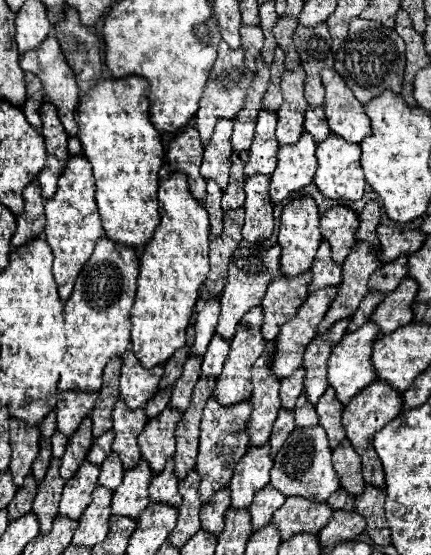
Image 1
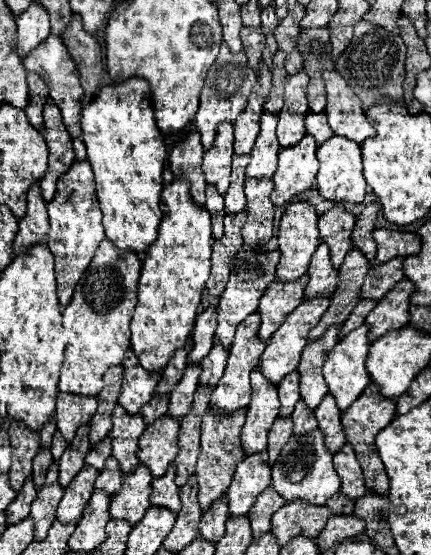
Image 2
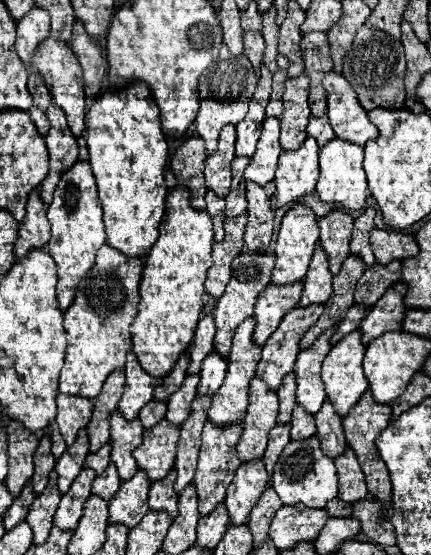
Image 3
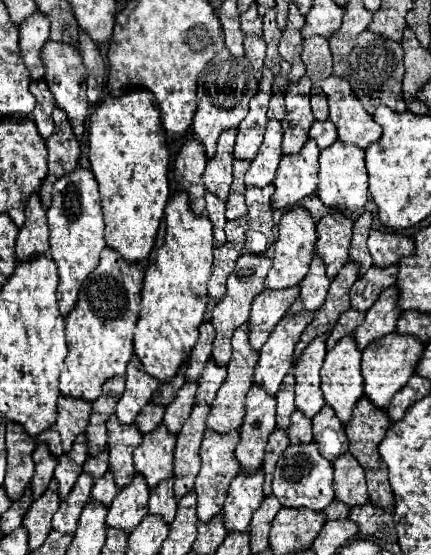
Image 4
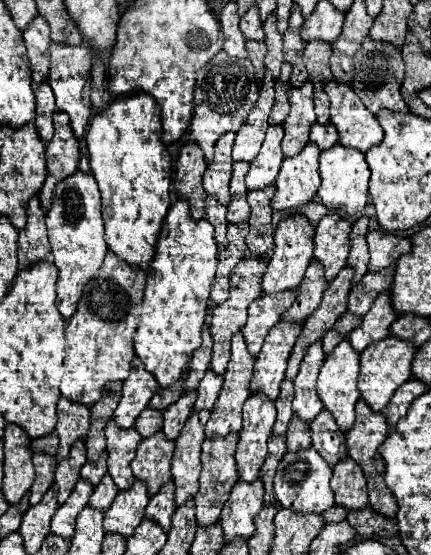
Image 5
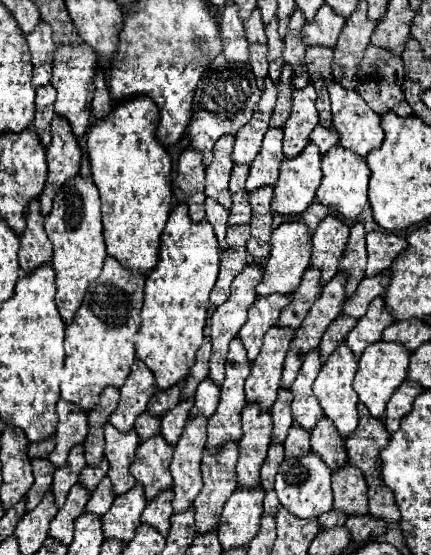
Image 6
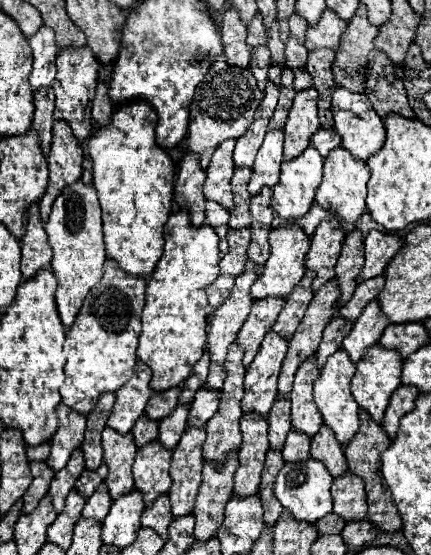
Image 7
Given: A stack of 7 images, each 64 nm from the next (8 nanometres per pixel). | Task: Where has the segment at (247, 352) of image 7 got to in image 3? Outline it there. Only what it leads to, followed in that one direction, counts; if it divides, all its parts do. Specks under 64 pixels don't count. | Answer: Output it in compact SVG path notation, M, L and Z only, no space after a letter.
M304 282L286 284L286 286L268 284L266 290L258 296L256 306L254 306L254 318L256 318L254 342L258 346L262 346L270 338L270 334L278 328L280 320L292 308L296 308L302 288L304 288Z

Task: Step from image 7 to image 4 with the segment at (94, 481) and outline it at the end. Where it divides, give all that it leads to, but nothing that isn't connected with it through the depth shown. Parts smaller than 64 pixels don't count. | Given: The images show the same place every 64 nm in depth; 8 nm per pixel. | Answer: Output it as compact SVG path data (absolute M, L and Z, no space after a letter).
M104 448L98 456L90 456L84 464L84 472L92 474L94 478L100 478L108 470L108 448Z

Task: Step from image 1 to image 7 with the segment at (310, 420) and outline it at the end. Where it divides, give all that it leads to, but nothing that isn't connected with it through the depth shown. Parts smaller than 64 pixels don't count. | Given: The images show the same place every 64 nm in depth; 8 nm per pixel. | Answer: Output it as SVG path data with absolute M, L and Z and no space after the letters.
M292 432L286 438L286 444L282 448L286 462L298 462L310 458L310 436L302 436L302 432Z

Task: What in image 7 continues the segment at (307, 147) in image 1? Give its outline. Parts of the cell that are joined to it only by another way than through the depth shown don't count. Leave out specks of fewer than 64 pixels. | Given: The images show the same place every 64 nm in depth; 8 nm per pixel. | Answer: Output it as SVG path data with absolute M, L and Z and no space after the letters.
M310 146L298 158L282 164L280 182L272 188L274 190L272 208L278 212L280 218L300 218L310 210L314 196L316 196L316 190L322 180L322 164L324 164L324 158L318 154L316 148L310 148Z

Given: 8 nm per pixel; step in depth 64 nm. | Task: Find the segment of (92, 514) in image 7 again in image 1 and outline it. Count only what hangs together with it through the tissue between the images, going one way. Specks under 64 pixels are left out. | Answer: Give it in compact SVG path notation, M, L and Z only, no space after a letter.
M110 454L104 462L102 462L102 472L100 472L100 478L98 478L98 484L100 486L106 486L110 490L116 490L118 484L122 482L122 476L124 476L124 466L118 458L118 454Z

